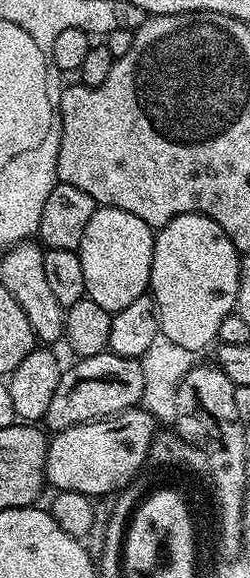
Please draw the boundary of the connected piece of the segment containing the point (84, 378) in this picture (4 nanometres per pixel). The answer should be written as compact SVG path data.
M105 350L93 356L81 356L75 361L73 368L65 367L58 378L58 386L54 389L54 398L50 398L50 406L43 418L45 425L52 427L53 433L66 430L75 424L85 424L91 420L105 420L108 416L117 416L127 408L135 408L143 398L143 366L139 359L131 360L125 356Z

